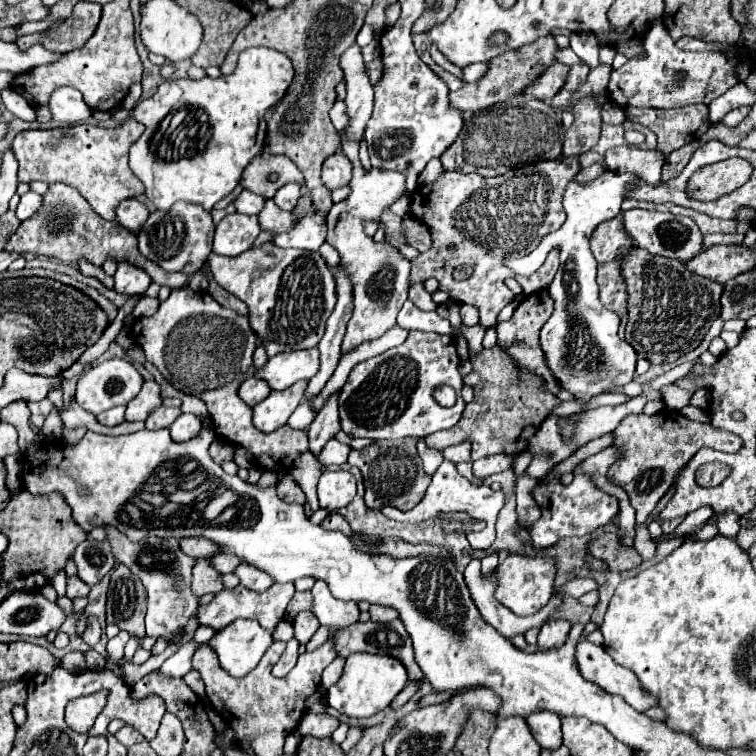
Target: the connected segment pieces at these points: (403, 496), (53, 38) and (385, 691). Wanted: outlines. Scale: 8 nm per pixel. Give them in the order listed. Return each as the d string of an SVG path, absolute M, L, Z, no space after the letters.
M400 438L400 440L384 440L384 442L374 442L362 450L352 450L348 456L348 464L358 466L362 476L364 476L364 486L366 486L366 506L368 508L384 508L384 506L394 506L402 510L414 508L418 500L422 500L428 484L430 484L430 474L424 472L422 460L418 458L416 452L416 442L420 438Z
M78 2L74 6L74 12L70 18L66 18L66 22L52 34L30 34L30 36L22 36L18 38L18 46L22 50L30 48L32 44L42 44L46 50L54 52L54 54L64 54L70 50L80 48L84 42L88 42L88 38L94 34L98 22L100 22L100 12L102 6L94 4L94 2Z
M350 654L340 680L326 690L326 704L350 718L368 718L382 712L408 684L408 672L400 660L388 654Z

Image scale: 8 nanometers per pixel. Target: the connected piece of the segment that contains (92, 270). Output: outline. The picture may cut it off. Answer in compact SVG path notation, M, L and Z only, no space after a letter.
M80 260L78 262L78 268L80 268L80 272L82 274L86 274L86 276L96 276L98 280L102 280L102 284L106 284L108 288L112 288L114 286L114 280L112 280L112 276L108 276L104 270L102 270L102 266L94 266L92 262L88 262L88 260Z

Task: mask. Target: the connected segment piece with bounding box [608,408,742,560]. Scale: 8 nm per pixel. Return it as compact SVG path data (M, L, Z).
M664 408L664 410L656 412L656 414L644 414L644 412L642 412L642 414L628 414L628 416L618 424L618 428L612 432L612 436L614 436L612 448L620 450L622 456L608 468L608 478L610 478L614 484L622 486L622 488L628 492L628 496L630 496L630 504L632 504L634 510L636 510L636 522L638 522L638 524L636 524L638 528L636 528L636 538L634 538L634 548L638 550L638 554L640 554L644 560L650 560L650 558L656 554L656 544L650 542L650 536L648 536L646 530L640 528L640 526L642 526L644 520L648 518L650 510L654 510L656 502L658 502L658 500L666 494L666 490L670 488L674 474L676 474L700 448L718 448L718 450L722 450L722 452L734 453L742 446L742 440L738 440L737 435L716 429L711 424L692 422L692 420L688 420L686 416L682 416L680 412L674 412L674 410L668 410L668 408Z

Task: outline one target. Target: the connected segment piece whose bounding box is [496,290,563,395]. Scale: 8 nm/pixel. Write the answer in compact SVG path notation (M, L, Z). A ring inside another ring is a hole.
M546 290L538 292L538 294L530 294L518 304L518 308L510 320L500 322L496 326L496 332L498 332L498 344L502 348L506 348L510 352L510 356L514 356L514 360L518 360L522 366L530 368L530 372L538 372L538 376L542 376L546 382L546 389L556 395L563 388L554 378L554 374L550 372L548 362L546 362L546 354L542 352L542 344L538 338L542 324L552 316L552 312L554 312L554 300L550 298L550 294Z

